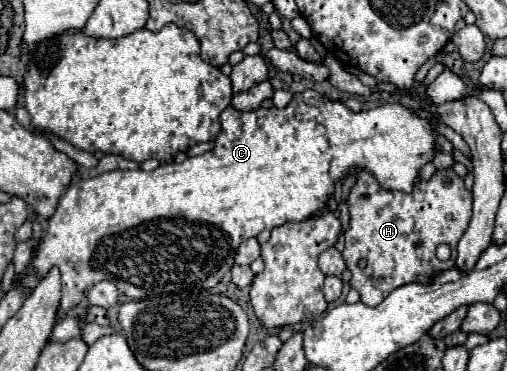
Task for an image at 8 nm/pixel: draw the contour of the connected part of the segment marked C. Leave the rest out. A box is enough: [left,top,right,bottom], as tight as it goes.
[31,91,437,319]

